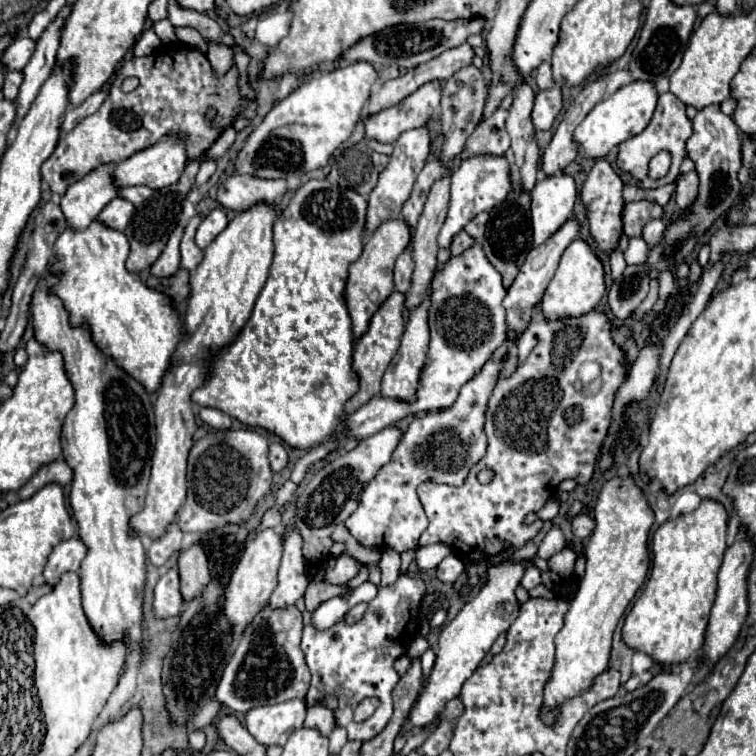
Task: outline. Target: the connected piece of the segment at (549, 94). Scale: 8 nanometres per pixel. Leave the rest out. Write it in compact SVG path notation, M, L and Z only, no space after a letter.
M551 87L545 91L539 91L535 95L535 105L531 111L531 119L535 129L551 129L555 117L561 111L561 87Z

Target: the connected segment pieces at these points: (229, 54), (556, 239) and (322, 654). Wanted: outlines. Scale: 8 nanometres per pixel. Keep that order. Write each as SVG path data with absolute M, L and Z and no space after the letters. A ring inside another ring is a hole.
M209 43L207 49L207 57L213 63L213 69L217 75L223 75L225 71L229 71L229 67L233 65L233 55L239 53L241 47L235 43L233 47L223 45L223 43Z
M571 217L551 239L547 239L547 241L545 241L543 245L539 245L537 249L531 249L531 251L529 251L525 263L521 265L521 271L519 271L517 279L515 279L513 285L509 287L507 297L505 297L505 301L503 301L503 305L505 305L505 309L507 309L507 337L509 337L511 341L517 339L523 331L527 331L529 323L533 321L533 309L535 309L535 305L541 303L541 297L543 297L543 293L545 293L545 289L547 289L547 283L551 281L551 277L553 277L553 273L555 273L555 269L557 269L557 265L559 265L559 259L561 259L565 247L577 237L577 231L579 231L579 225L577 225L577 221Z
M399 575L393 585L379 587L379 593L367 607L365 615L349 625L345 619L339 619L329 629L315 629L313 625L303 627L301 649L305 653L307 665L311 669L311 687L305 695L305 705L323 705L333 711L335 725L347 729L349 741L369 741L379 735L393 715L391 691L399 681L399 675L393 663L407 653L411 637L417 637L421 625L421 601L425 597L425 583L421 577ZM365 697L381 699L377 711L361 721L353 721L353 711L357 703Z

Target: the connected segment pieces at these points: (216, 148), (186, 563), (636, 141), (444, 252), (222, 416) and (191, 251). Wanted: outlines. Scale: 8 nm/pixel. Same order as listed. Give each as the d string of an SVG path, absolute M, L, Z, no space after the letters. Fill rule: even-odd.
M227 127L227 131L223 131L223 135L213 143L213 147L207 151L207 155L203 157L203 161L217 161L219 157L223 157L227 153L227 149L233 145L235 141L235 129Z
M195 543L189 551L179 555L179 575L181 575L183 601L191 601L209 585L211 581L209 563L199 543Z
M663 93L659 97L659 101L657 101L657 109L653 113L651 123L639 135L635 135L635 137L631 137L631 139L627 139L627 141L623 141L619 145L617 165L621 167L623 173L629 173L631 177L635 177L639 181L639 185L645 187L645 189L657 189L657 187L663 187L667 183L673 183L677 179L677 175L679 175L679 165L681 165L683 157L687 155L685 141L689 139L689 135L691 135L691 121L685 115L685 103L679 101L673 93ZM663 149L673 155L671 169L669 169L669 173L663 179L651 179L649 173L647 173L649 159L653 159Z
M473 157L467 161L461 161L457 171L451 177L451 201L449 201L449 211L447 219L441 227L439 233L439 255L437 255L437 267L443 267L447 259L451 257L449 253L449 243L451 239L481 211L489 211L495 205L499 205L505 197L507 191L511 189L509 183L509 163L505 157Z
M203 407L203 409L199 411L199 417L201 417L201 421L203 421L205 425L209 425L209 427L213 427L213 429L219 429L219 431L229 429L229 427L233 425L231 417L229 417L227 413L219 411L219 409L209 409L209 407Z
M195 215L187 227L185 227L185 235L181 239L181 267L187 271L193 271L201 261L203 261L203 251L197 247L195 243L195 231L201 223L201 217Z

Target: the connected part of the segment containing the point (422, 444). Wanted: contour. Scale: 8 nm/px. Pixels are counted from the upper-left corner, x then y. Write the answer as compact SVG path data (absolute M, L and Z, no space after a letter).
M507 341L503 347L499 347L499 351L495 351L491 363L487 363L487 367L483 367L475 379L463 385L459 399L449 409L417 417L403 433L391 461L381 467L375 479L365 487L357 511L345 521L351 535L361 545L385 545L399 553L419 547L419 535L427 529L427 515L417 497L417 485L423 481L459 485L467 477L467 471L485 455L485 409L497 383L497 375L503 369L503 363L499 363L499 355L503 355L503 351L507 351Z

